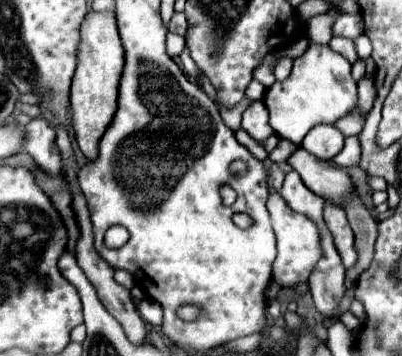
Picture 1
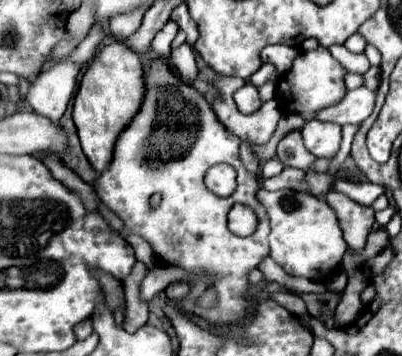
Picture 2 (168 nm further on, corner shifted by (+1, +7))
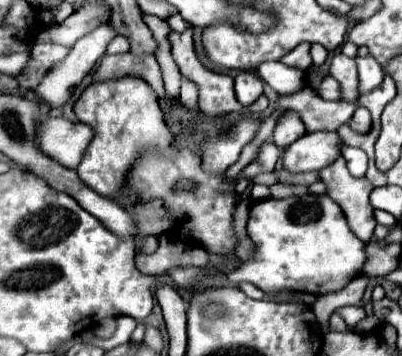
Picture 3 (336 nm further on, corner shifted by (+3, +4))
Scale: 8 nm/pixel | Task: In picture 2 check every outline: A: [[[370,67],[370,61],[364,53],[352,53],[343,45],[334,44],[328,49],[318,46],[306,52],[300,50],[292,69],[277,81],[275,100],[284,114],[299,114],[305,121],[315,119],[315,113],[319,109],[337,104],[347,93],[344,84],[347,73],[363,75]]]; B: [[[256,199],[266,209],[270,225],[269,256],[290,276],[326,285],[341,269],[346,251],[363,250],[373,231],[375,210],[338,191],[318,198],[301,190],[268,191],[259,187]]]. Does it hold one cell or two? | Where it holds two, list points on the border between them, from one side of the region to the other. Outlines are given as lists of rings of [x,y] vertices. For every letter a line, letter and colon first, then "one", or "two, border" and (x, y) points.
A: two, border (326, 49), (335, 60), (347, 72)
B: two, border (325, 197), (325, 201), (335, 213), (343, 239), (349, 249)

